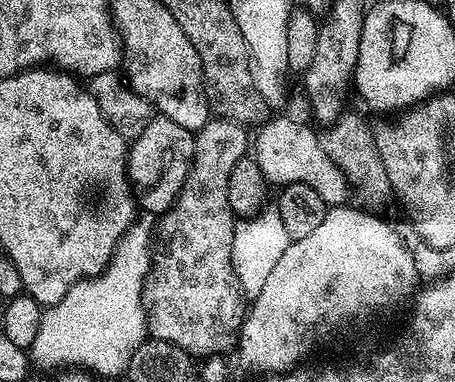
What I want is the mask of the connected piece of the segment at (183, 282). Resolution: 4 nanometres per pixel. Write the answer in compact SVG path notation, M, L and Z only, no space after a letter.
M210 118L195 133L196 150L192 166L184 185L176 193L172 207L159 217L160 249L151 257L148 274L144 277L144 293L140 300L144 304L147 335L154 340L170 342L189 352L193 358L223 357L231 348L233 351L239 345L244 325L246 297L232 265L234 230L238 220L230 210L230 198L226 198L230 170L234 170L234 162L242 159L250 148L249 133L247 136L244 132L247 132L245 125Z

